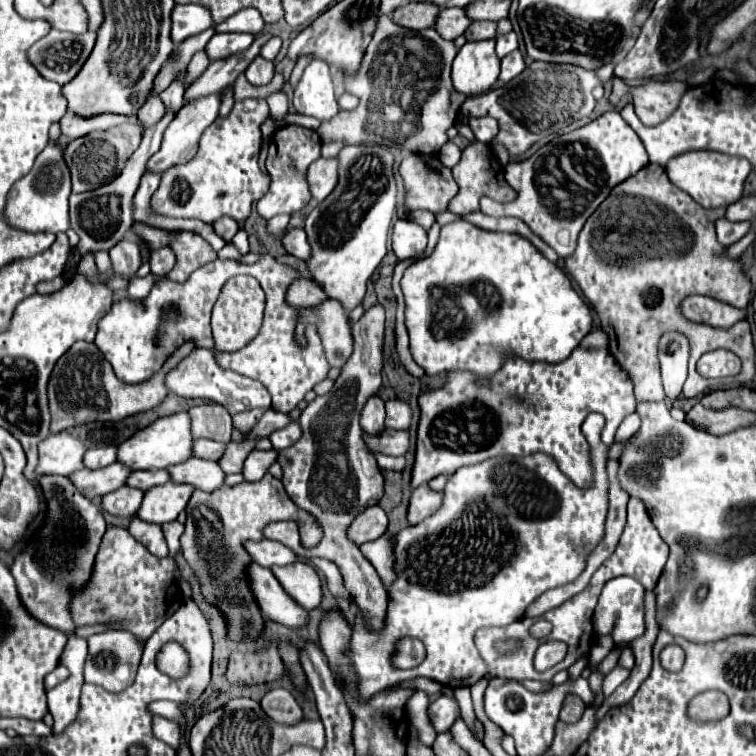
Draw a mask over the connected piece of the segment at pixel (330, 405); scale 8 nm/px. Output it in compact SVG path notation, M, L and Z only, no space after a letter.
M381 303L369 307L363 317L351 327L353 333L353 355L341 367L341 375L335 379L331 393L323 397L315 397L301 413L299 425L303 429L301 439L279 451L279 465L283 469L281 483L287 495L309 513L315 513L319 523L323 525L325 537L315 549L303 549L299 541L299 531L293 521L279 521L269 523L263 529L265 539L279 541L287 545L299 559L311 557L325 557L339 565L347 589L353 593L355 605L365 613L371 627L381 627L383 611L387 609L387 595L385 587L375 571L375 567L361 555L357 545L347 541L347 525L369 505L377 505L383 497L383 475L363 445L361 439L361 425L359 413L367 397L375 395L381 385L381 369L383 369L383 323L385 323L385 309Z

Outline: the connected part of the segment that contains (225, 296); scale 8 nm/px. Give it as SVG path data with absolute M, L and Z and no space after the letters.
M237 275L229 279L212 310L211 328L215 347L221 351L241 349L259 331L259 325L263 321L263 309L265 309L265 293L255 277Z

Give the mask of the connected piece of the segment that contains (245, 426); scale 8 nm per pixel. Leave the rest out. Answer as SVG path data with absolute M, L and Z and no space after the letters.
M256 408L236 414L232 417L233 426L245 434L252 429L266 410L267 409Z

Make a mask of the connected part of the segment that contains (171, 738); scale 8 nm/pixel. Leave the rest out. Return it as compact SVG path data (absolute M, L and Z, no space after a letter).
M157 715L157 717L153 719L153 735L155 735L157 739L165 741L167 745L171 745L173 749L179 747L181 735L179 735L179 725L177 725L175 721L169 721L169 719Z

